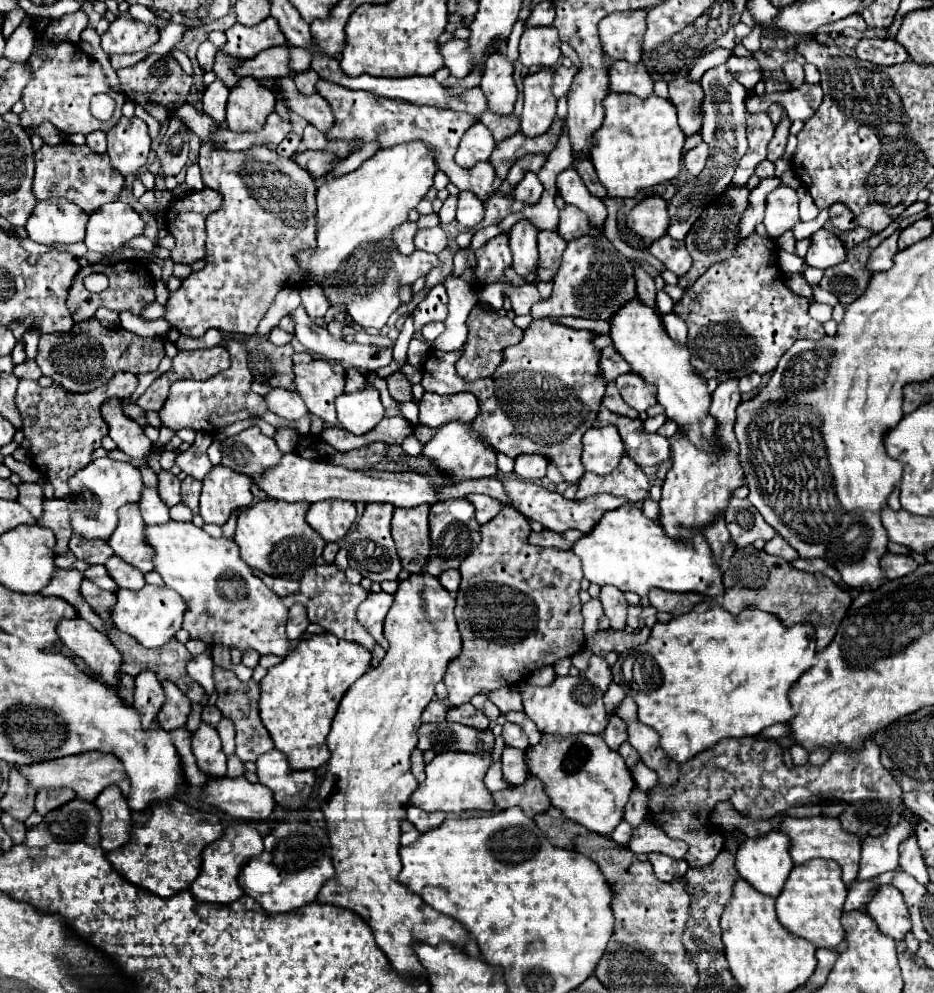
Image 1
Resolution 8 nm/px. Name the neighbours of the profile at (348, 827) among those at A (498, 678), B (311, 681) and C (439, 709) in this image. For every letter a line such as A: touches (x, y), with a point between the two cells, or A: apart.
A: touches (460, 637)
B: touches (337, 711)
C: touches (423, 710)

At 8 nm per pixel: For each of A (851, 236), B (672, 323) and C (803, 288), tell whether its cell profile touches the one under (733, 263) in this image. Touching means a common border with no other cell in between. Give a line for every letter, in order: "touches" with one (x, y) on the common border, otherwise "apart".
A: apart
B: touches (684, 323)
C: touches (795, 291)

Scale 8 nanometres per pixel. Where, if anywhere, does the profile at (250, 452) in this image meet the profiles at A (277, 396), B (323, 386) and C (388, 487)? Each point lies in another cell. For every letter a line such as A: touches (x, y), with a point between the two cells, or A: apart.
A: apart
B: apart
C: touches (269, 467)

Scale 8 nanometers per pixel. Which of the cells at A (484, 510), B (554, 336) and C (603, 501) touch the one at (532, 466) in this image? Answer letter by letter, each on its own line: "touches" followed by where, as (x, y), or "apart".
A: apart
B: touches (534, 453)
C: touches (524, 479)

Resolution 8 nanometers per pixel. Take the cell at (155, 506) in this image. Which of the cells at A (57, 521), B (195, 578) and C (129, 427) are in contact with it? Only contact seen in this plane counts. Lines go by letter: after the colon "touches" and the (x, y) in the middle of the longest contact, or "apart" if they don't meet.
A: apart
B: touches (157, 523)
C: apart

